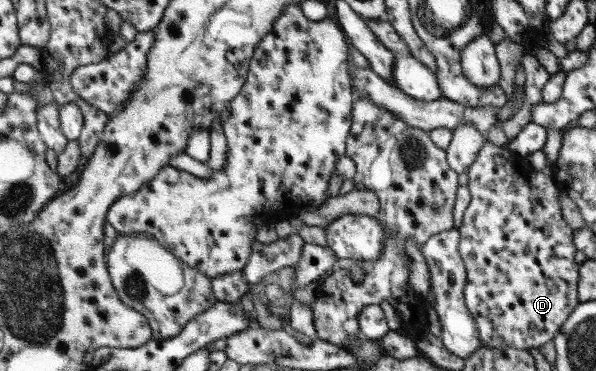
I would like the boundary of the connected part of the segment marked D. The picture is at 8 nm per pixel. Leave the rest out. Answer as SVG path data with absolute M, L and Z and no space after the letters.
M485 139L484 143L482 143L482 148L478 150L476 158L469 165L466 176L468 177L467 187L470 201L463 211L461 224L457 227L457 232L460 236L457 251L465 267L466 285L463 287L463 298L466 309L475 321L480 345L496 348L513 347L514 349L524 350L538 348L543 343L546 343L546 341L550 341L558 333L560 326L564 323L572 308L579 302L577 300L579 264L573 260L573 256L576 253L572 243L573 231L562 220L562 216L560 216L560 203L558 202L560 189L557 188L553 179L553 169L533 169L528 163L523 162L518 155L509 154L506 147L497 148Z

